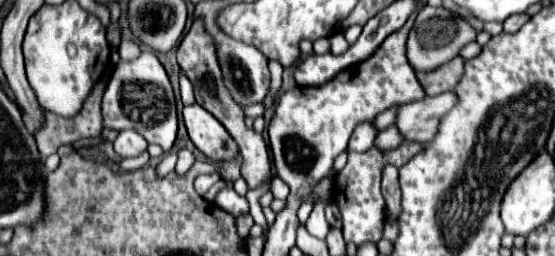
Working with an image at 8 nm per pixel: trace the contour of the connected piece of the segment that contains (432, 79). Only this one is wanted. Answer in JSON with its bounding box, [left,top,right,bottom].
[417,56,465,96]

